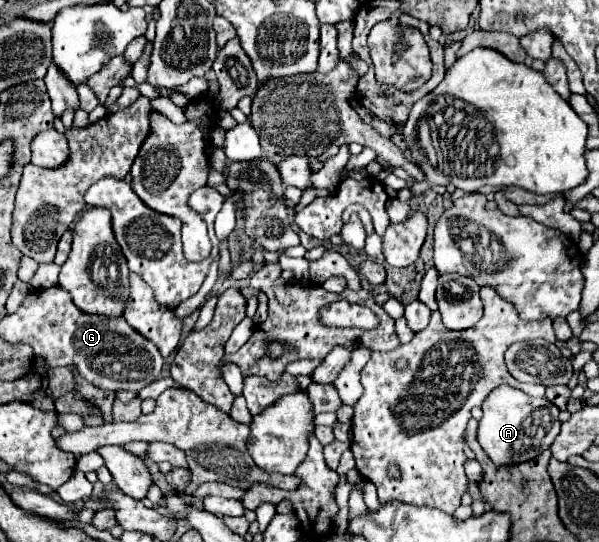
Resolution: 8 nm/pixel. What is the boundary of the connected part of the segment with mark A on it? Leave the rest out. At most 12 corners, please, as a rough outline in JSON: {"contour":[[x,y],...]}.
{"contour":[[498,386],[478,442],[496,466],[538,458],[560,432],[546,398]]}

